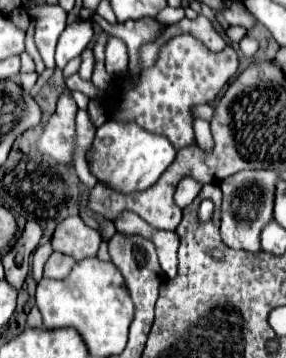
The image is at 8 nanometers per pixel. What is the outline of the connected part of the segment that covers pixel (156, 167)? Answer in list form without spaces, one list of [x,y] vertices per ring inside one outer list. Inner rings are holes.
[[[107,121],[95,131],[91,149],[93,161],[87,163],[91,175],[97,179],[97,183],[105,183],[109,189],[125,195],[145,191],[151,185],[155,185],[163,171],[173,163],[177,153],[169,139],[153,135],[135,123],[117,123],[117,121]]]

